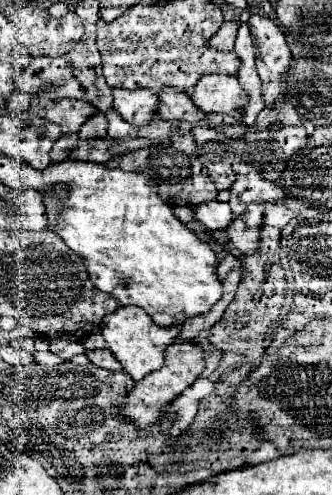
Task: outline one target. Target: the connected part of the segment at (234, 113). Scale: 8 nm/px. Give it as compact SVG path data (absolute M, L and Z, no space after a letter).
M202 74L188 96L202 114L244 118L244 108L248 104L246 90L242 90L238 76L232 74Z

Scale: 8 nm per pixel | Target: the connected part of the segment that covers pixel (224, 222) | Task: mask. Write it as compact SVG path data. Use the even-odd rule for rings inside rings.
M218 200L206 202L198 208L194 208L194 212L196 212L196 220L200 220L202 224L206 224L212 230L226 230L234 220L228 202L218 202Z

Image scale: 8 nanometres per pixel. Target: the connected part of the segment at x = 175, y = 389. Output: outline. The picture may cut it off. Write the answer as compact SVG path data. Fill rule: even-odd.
M174 342L166 350L166 362L160 370L154 370L144 376L144 380L134 384L134 390L122 400L122 414L136 422L140 428L148 428L162 418L162 410L172 404L188 386L196 382L196 378L204 370L204 350L194 342Z

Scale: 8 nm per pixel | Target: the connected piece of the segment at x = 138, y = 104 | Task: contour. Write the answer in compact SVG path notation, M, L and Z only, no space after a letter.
M112 88L114 110L134 126L146 126L156 112L156 94L152 90Z

